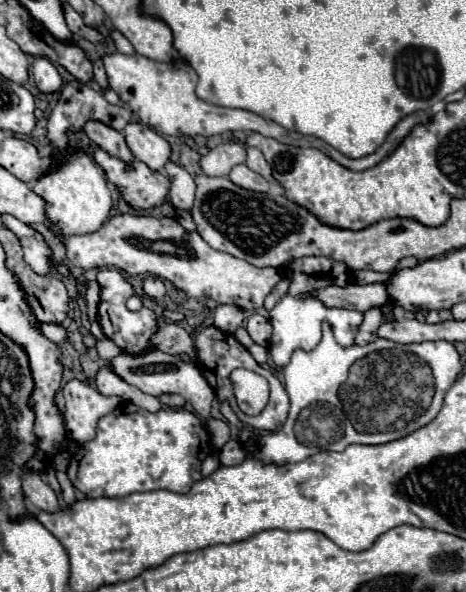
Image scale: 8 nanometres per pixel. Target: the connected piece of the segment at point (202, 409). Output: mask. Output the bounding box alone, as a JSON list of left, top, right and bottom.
[112,351,230,447]

